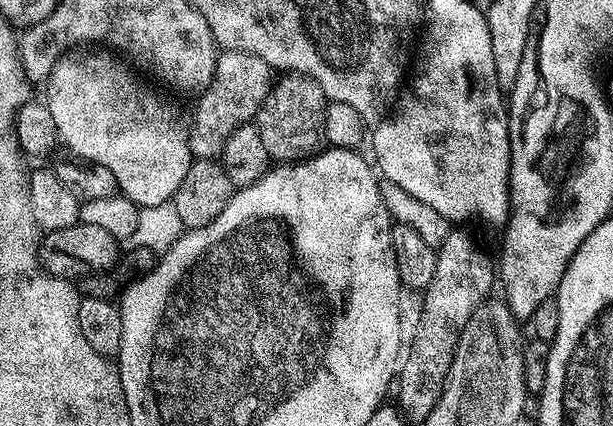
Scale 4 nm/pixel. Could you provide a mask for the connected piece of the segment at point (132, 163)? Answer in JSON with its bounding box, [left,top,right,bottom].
[44,53,192,209]

